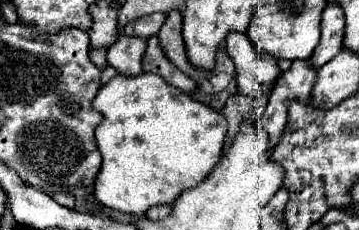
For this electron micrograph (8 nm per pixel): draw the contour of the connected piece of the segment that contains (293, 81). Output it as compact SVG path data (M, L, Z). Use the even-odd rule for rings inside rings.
M297 61L291 65L289 71L279 75L279 81L275 83L269 105L263 113L263 117L257 121L257 125L269 135L269 149L275 149L281 141L281 135L285 133L289 125L289 105L291 101L307 103L311 97L313 81L317 79L315 69L309 69L309 61Z

